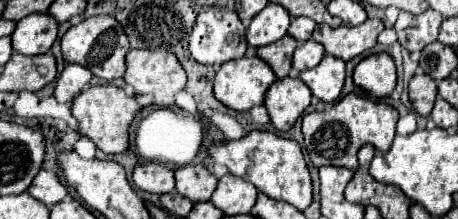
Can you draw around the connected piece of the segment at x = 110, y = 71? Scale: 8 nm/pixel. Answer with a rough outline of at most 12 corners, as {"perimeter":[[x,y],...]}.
{"perimeter":[[112,16],[86,18],[62,36],[66,62],[108,82],[130,50]]}

